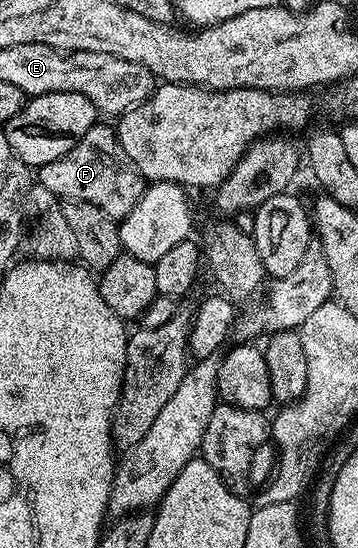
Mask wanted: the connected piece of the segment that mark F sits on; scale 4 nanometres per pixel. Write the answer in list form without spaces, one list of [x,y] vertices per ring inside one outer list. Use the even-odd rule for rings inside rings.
[[[98,121],[73,148],[63,157],[43,165],[35,175],[36,182],[43,189],[51,189],[58,197],[82,199],[107,213],[107,217],[118,221],[125,219],[144,193],[147,183],[133,164],[121,156],[117,143],[117,132],[112,126],[104,127]]]

